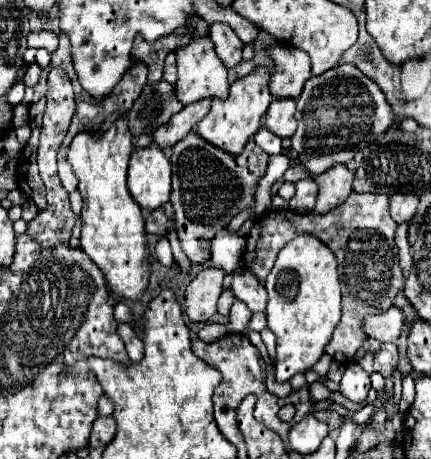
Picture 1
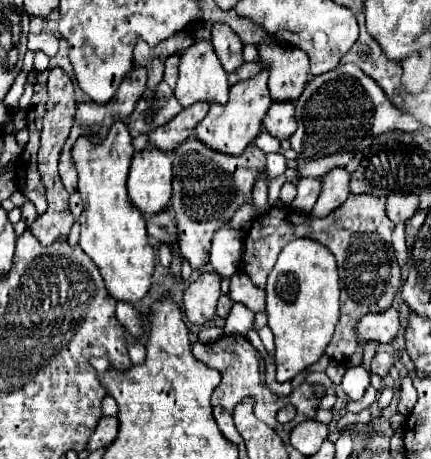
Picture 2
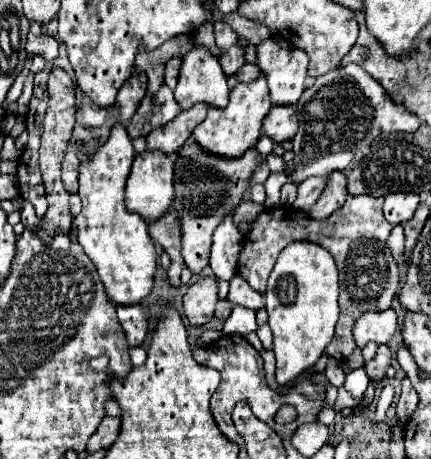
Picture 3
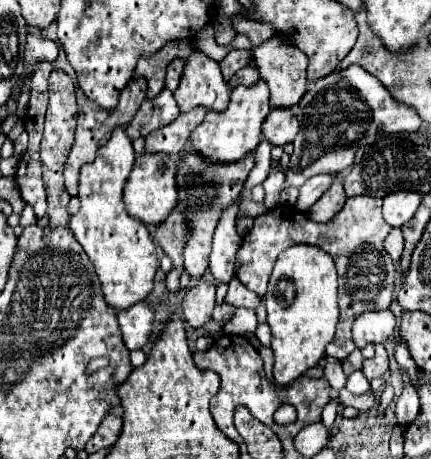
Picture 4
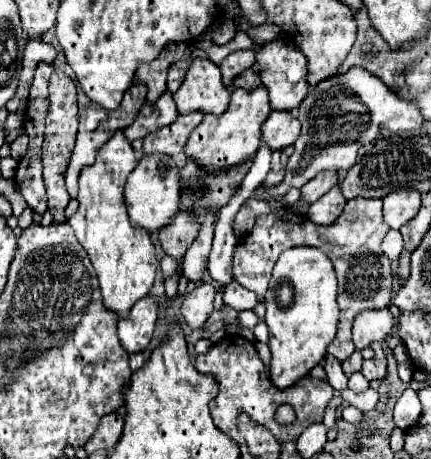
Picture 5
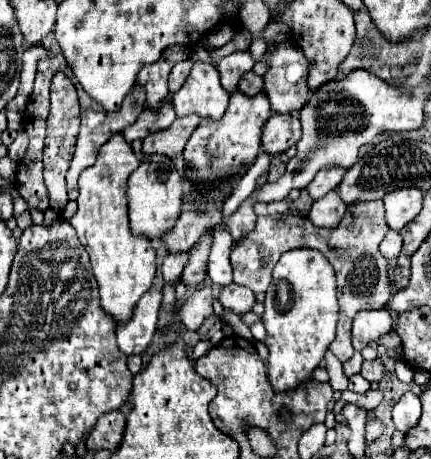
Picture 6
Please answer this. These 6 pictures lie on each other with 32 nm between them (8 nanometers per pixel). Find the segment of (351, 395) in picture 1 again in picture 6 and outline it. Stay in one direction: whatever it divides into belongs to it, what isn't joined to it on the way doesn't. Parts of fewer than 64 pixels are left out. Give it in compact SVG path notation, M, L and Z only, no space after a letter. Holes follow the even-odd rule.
M354 374L354 376L350 376L350 384L348 384L348 390L352 390L352 392L363 394L370 388L370 382L368 380L364 380L360 374Z

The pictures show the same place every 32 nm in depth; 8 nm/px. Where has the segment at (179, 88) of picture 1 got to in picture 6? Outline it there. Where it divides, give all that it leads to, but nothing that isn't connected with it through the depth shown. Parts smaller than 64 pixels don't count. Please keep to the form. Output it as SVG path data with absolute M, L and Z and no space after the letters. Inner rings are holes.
M194 62L188 80L182 88L172 94L176 116L198 114L202 118L222 118L228 108L230 92L220 84L220 72L214 64Z

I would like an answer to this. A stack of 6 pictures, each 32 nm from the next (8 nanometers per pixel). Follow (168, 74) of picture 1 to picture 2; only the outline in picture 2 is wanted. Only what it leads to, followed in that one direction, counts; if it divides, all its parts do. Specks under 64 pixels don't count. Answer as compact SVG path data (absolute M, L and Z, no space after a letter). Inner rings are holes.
M170 56L170 60L166 60L166 70L164 70L164 82L168 86L176 86L178 80L178 56Z

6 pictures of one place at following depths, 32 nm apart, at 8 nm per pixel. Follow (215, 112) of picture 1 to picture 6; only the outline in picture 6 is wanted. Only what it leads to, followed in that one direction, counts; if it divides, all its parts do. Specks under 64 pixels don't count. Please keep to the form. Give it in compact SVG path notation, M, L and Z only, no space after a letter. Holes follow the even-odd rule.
M236 90L230 96L230 106L224 112L220 120L202 120L200 126L192 132L186 148L184 148L184 160L186 166L190 166L190 180L218 180L228 178L232 174L242 172L242 168L236 166L248 166L256 160L262 144L262 126L270 118L270 104L266 92L258 92L254 96L246 96L242 90Z

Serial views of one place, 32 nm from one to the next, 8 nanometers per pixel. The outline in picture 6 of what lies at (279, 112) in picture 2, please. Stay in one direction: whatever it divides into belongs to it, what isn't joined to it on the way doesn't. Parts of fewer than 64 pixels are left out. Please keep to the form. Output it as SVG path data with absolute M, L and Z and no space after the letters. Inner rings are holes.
M274 112L262 128L262 146L268 154L280 154L300 140L300 120Z

